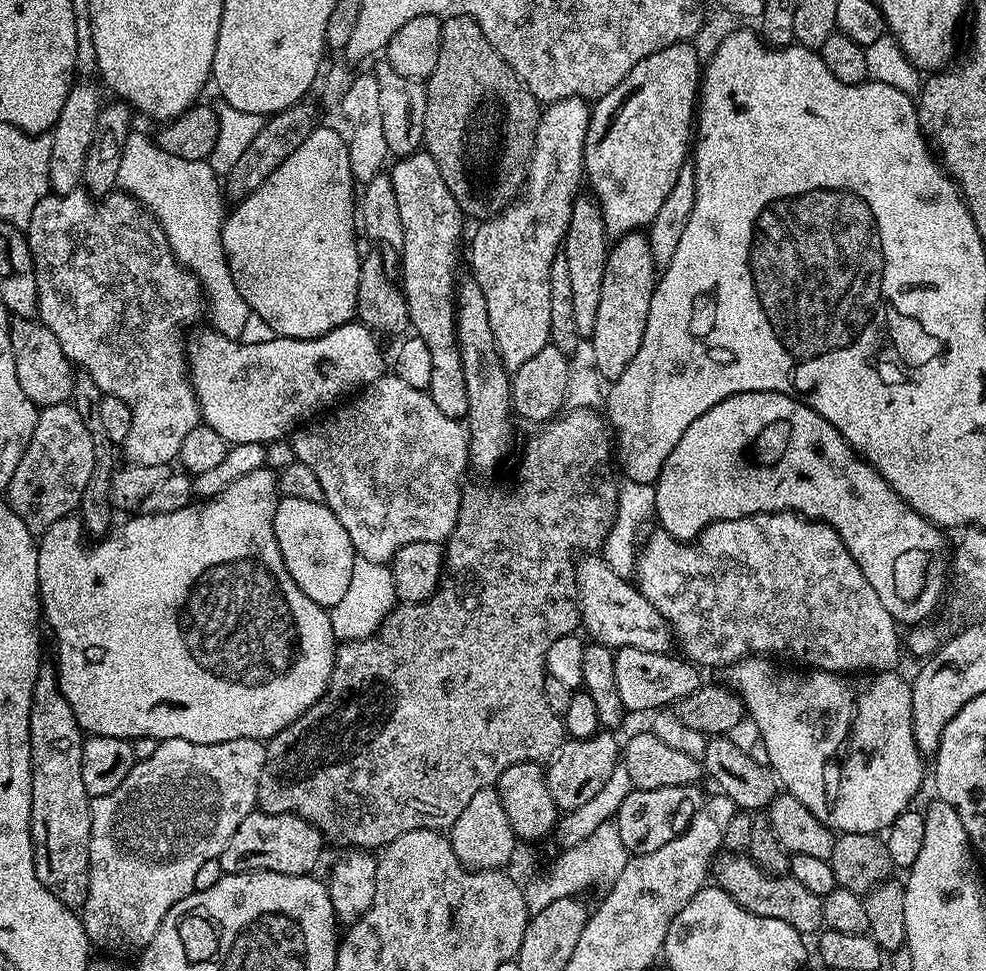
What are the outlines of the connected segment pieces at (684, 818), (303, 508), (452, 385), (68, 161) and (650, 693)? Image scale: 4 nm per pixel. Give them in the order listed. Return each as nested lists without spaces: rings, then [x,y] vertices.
[[[686,784],[633,790],[614,817],[628,853],[632,856],[654,854],[654,850],[666,846],[666,842],[674,842],[674,838],[684,833],[706,799],[705,793],[700,793],[698,789],[696,784]]]
[[[289,496],[277,499],[272,513],[272,539],[278,542],[278,550],[282,554],[282,562],[290,578],[298,582],[298,590],[302,590],[306,598],[330,610],[346,594],[350,586],[350,574],[354,574],[354,562],[358,557],[350,542],[350,534],[346,534],[346,526],[338,522],[338,518],[330,511],[327,504],[306,502],[306,498]]]
[[[428,151],[412,152],[409,156],[399,157],[395,163],[396,165],[390,169],[390,175],[394,186],[394,194],[398,197],[398,214],[402,217],[402,242],[404,245],[398,249],[398,256],[400,256],[400,272],[404,275],[402,287],[406,298],[406,306],[408,307],[408,323],[414,329],[415,335],[420,336],[422,342],[426,342],[426,347],[430,350],[431,377],[430,386],[426,389],[428,397],[434,402],[434,406],[438,406],[438,410],[442,410],[442,414],[446,414],[446,418],[463,421],[468,414],[470,398],[466,390],[466,374],[462,370],[462,354],[459,346],[456,345],[456,290],[458,276],[455,276],[456,259],[460,256],[460,220],[462,221],[462,213],[459,206],[454,202],[454,194],[450,194],[450,186],[446,186],[446,182],[442,182],[442,170],[438,170],[438,162],[434,162],[434,158]]]
[[[92,82],[73,83],[71,90],[66,94],[62,114],[58,114],[58,122],[50,129],[52,145],[50,146],[48,187],[55,195],[65,196],[81,187],[87,150],[91,146],[92,140],[96,137],[95,126],[102,107],[102,100],[100,100],[101,89],[97,88],[92,85]]]
[[[618,648],[615,649],[614,655],[616,658],[614,662],[614,678],[618,682],[618,694],[622,698],[625,709],[629,713],[644,712],[647,708],[660,710],[665,706],[671,706],[677,700],[694,694],[694,690],[698,690],[701,686],[701,669],[687,659],[679,658],[680,660],[678,660],[674,654],[667,652],[649,652],[648,650],[638,650],[637,648]]]

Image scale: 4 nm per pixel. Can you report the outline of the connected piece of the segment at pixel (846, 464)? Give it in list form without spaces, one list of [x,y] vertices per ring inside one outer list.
[[[743,392],[718,402],[718,406],[710,406],[710,410],[706,410],[706,414],[702,414],[702,418],[694,418],[694,422],[690,422],[690,426],[686,426],[686,434],[682,434],[682,438],[678,438],[678,446],[674,446],[670,458],[666,458],[659,478],[654,481],[654,487],[656,489],[655,519],[660,519],[659,527],[671,534],[676,540],[691,542],[700,535],[703,528],[719,520],[738,520],[743,516],[756,516],[760,512],[769,514],[774,512],[795,512],[813,522],[829,524],[836,531],[842,538],[842,542],[848,547],[848,552],[854,558],[858,570],[862,570],[866,582],[874,588],[874,594],[878,594],[878,599],[882,601],[882,606],[886,606],[886,610],[890,610],[892,617],[901,625],[916,626],[921,622],[927,621],[924,619],[945,599],[946,577],[950,572],[949,557],[944,557],[945,533],[937,528],[936,525],[930,523],[929,520],[925,520],[924,517],[918,515],[886,483],[878,468],[870,467],[844,441],[842,434],[838,434],[838,430],[834,430],[834,426],[830,426],[830,422],[826,422],[826,418],[819,416],[813,408],[795,396],[788,396],[784,392]]]

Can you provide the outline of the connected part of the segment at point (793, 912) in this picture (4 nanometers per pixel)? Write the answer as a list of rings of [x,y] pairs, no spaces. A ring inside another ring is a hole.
[[[720,854],[715,857],[710,868],[715,887],[722,889],[738,906],[758,914],[762,918],[778,918],[778,922],[790,922],[794,930],[801,934],[819,933],[824,928],[822,906],[824,901],[818,894],[804,889],[791,874],[771,876],[766,874],[746,854]],[[716,876],[716,880],[715,880]]]

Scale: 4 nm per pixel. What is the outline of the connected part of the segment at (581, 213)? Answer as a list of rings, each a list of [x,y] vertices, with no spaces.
[[[591,195],[576,197],[568,228],[564,231],[562,255],[570,265],[570,290],[574,301],[574,322],[581,338],[594,334],[594,321],[598,319],[598,302],[602,299],[602,274],[606,270],[606,258],[610,237],[604,230],[604,219],[599,204]]]

